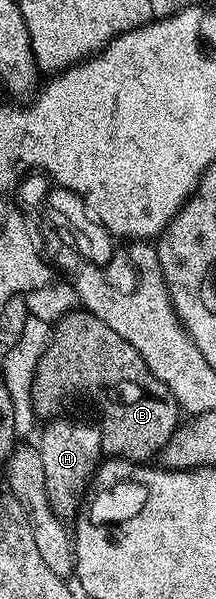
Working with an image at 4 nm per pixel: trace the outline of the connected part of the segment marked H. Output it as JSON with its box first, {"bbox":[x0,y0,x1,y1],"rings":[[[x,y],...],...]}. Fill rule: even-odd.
{"bbox":[39,418,103,522],"rings":[[[53,418],[46,423],[49,425],[41,432],[39,447],[43,458],[43,474],[47,478],[47,498],[51,502],[51,510],[55,510],[55,514],[61,520],[73,522],[76,521],[83,507],[93,475],[96,474],[98,466],[103,463],[101,430],[96,423],[84,424],[81,420],[61,419]]]}

